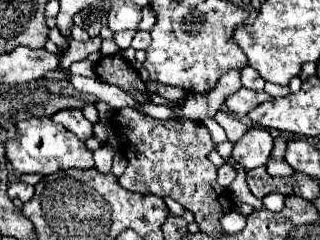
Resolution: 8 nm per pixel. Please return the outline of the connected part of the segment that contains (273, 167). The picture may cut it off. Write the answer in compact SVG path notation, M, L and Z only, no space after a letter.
M269 159L269 163L267 163L267 171L271 173L271 175L293 175L295 171L289 167L289 163L287 161L283 161L283 159Z

